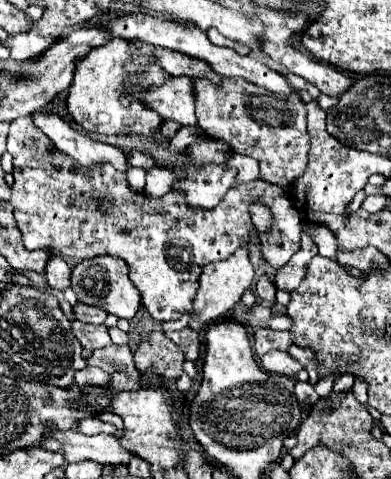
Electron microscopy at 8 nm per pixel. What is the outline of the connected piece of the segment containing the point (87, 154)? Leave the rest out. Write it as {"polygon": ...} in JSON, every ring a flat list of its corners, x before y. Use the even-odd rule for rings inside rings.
{"polygon":[[34,111,32,121,42,133,46,133,54,141,56,149,64,151,78,163,84,163,84,165,112,163,118,171,126,171,126,157,118,147,74,131,60,115]]}

